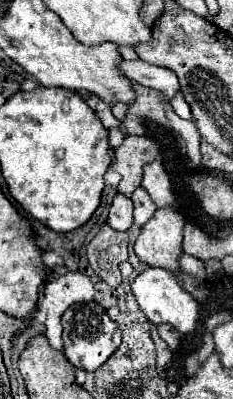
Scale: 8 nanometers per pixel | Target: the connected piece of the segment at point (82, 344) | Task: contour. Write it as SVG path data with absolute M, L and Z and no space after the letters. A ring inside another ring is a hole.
M97 302L73 304L61 316L61 326L63 326L65 356L75 368L83 368L89 372L97 370L121 344L121 328L105 314L105 308L99 306Z

